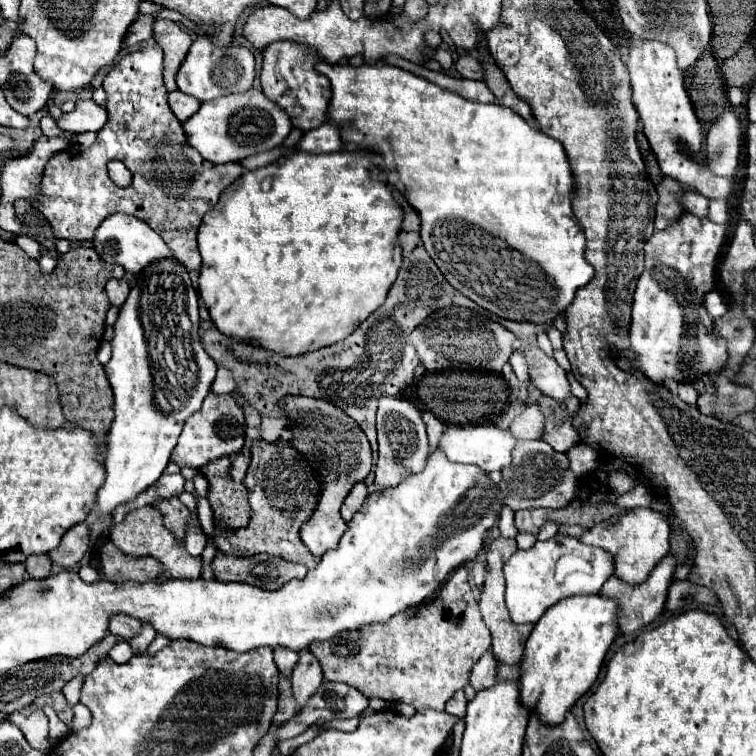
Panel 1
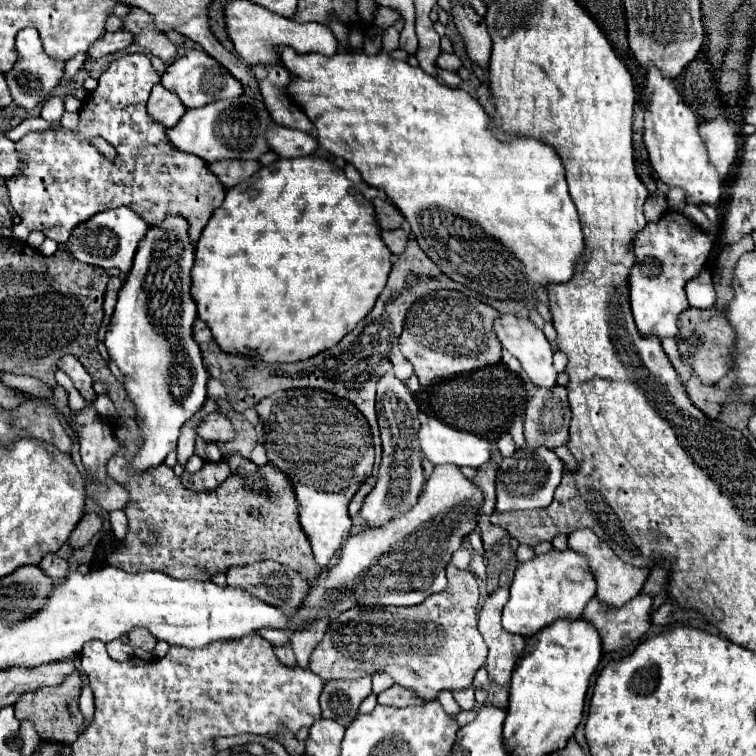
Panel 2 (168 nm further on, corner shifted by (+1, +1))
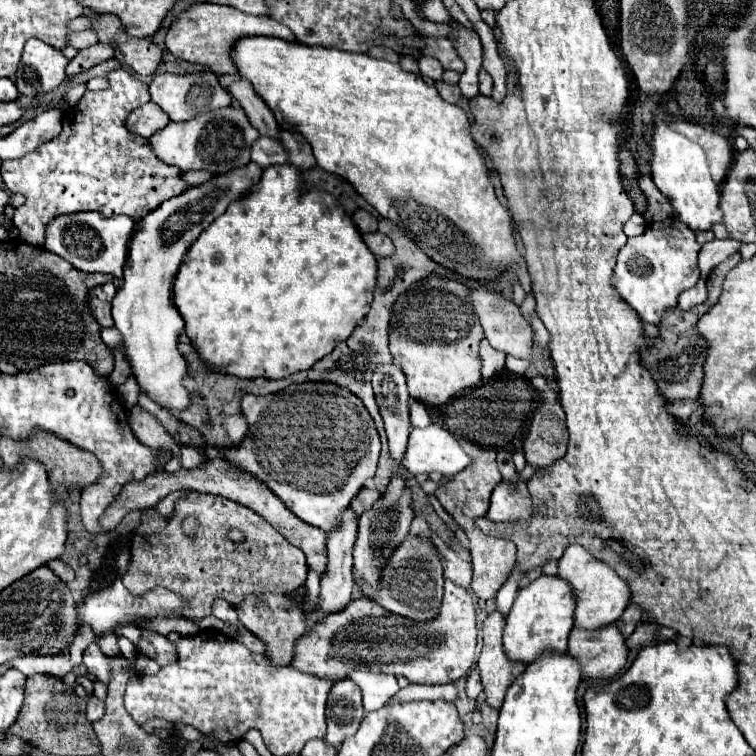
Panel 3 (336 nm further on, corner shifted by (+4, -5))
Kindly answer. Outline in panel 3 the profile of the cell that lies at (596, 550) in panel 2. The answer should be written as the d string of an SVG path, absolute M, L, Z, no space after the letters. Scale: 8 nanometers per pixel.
M569 546L559 560L559 578L567 580L575 596L575 626L583 630L597 630L605 624L613 624L621 618L629 604L627 582L621 580L609 566L597 562L585 548Z

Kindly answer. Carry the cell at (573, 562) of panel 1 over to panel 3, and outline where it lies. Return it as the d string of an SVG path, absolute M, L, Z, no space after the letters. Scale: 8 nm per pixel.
M539 576L527 588L523 588L507 616L503 632L503 650L513 662L531 664L545 652L563 654L567 650L567 638L573 628L575 600L569 584L559 576Z

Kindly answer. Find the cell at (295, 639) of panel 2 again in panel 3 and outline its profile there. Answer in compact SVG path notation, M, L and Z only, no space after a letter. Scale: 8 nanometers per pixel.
M347 508L341 516L339 516L339 526L331 530L329 540L327 540L327 550L329 550L329 568L321 578L321 594L319 594L319 608L313 612L309 626L315 624L317 620L321 620L323 614L331 614L337 610L343 610L349 600L351 600L351 590L353 590L353 544L355 544L355 536L357 536L357 514Z

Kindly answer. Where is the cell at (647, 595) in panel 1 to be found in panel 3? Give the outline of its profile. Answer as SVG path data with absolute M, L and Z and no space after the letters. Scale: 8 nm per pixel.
M615 624L599 630L573 628L567 652L577 658L583 680L613 678L627 662L625 638Z

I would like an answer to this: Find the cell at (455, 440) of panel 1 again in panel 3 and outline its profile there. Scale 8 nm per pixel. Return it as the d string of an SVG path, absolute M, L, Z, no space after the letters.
M431 424L427 428L411 430L403 456L403 466L411 474L429 474L437 470L443 476L455 476L469 464L471 458L443 426Z

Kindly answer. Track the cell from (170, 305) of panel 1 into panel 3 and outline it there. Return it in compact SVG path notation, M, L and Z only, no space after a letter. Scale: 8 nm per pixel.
M249 162L239 170L215 174L207 182L191 186L183 194L165 200L157 210L153 210L153 214L135 222L125 262L125 282L113 300L113 320L115 328L123 334L125 356L129 358L133 376L141 390L165 408L185 410L191 404L191 394L183 386L187 362L177 350L177 338L185 324L171 296L175 272L183 254L199 234L217 216L221 216L231 202L243 198L261 180L261 174L263 168L255 162Z

